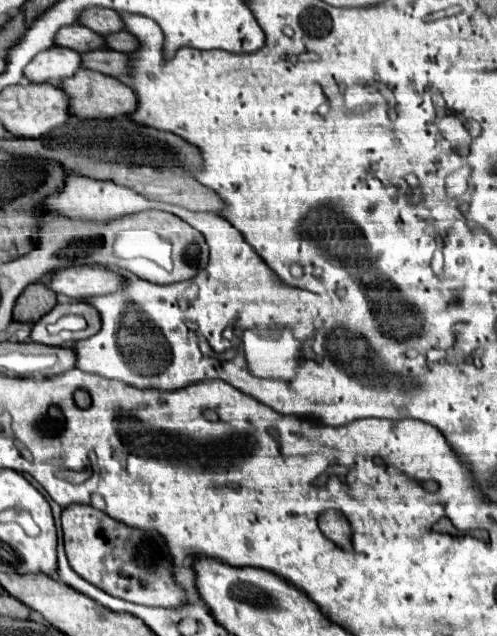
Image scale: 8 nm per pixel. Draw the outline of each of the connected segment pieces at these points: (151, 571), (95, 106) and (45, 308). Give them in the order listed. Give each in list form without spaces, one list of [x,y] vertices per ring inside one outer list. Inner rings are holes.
[[[71,504],[63,508],[61,514],[61,524],[63,524],[63,540],[65,540],[65,552],[69,558],[71,568],[79,574],[85,576],[91,584],[97,584],[101,590],[115,598],[123,598],[127,602],[143,604],[143,606],[159,606],[159,608],[179,608],[187,602],[185,590],[175,582],[171,564],[173,556],[167,550],[165,538],[159,536],[159,562],[157,562],[157,538],[143,530],[131,528],[119,520],[109,518],[105,512],[89,506],[89,504]]]
[[[83,68],[75,76],[71,76],[63,82],[63,90],[67,92],[67,96],[71,100],[69,110],[77,112],[77,114],[85,114],[85,118],[115,118],[115,116],[133,114],[137,110],[135,92],[127,84],[119,82],[117,78],[105,76],[101,72],[91,72],[91,70]]]
[[[41,282],[29,284],[29,288],[25,288],[13,308],[13,318],[21,320],[21,322],[37,322],[41,316],[45,316],[53,306],[57,304],[57,294],[47,288]]]

